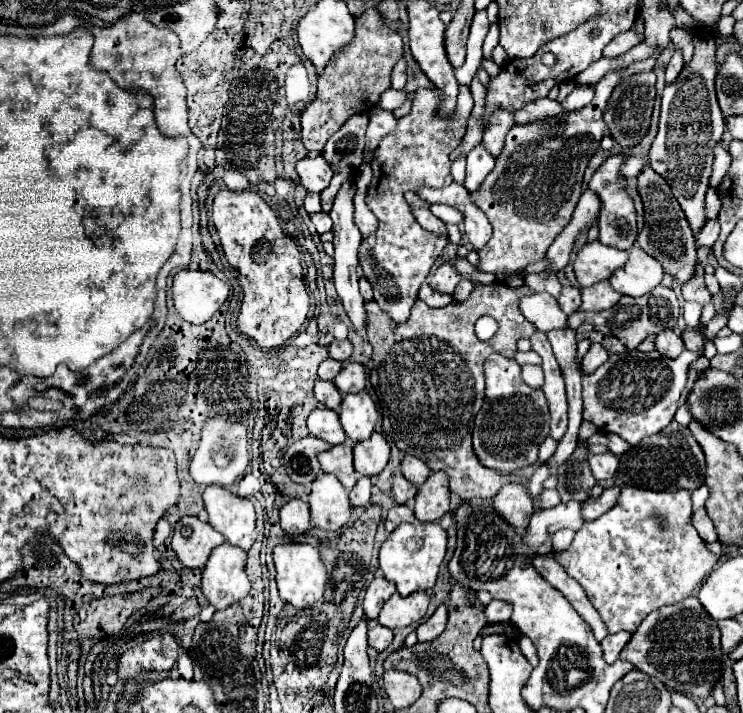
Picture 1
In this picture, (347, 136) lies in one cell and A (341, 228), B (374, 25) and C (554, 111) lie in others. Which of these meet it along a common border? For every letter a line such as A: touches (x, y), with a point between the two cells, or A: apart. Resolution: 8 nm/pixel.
A: touches (338, 191)
B: touches (340, 127)
C: apart

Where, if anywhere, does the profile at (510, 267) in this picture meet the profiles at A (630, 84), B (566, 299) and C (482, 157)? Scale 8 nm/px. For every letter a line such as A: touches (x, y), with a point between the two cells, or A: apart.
A: touches (606, 105)
B: apart
C: touches (485, 177)

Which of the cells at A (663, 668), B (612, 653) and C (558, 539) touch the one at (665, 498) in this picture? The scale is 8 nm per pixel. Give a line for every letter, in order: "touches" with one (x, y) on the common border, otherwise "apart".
A: touches (660, 607)
B: touches (620, 631)
C: touches (569, 546)

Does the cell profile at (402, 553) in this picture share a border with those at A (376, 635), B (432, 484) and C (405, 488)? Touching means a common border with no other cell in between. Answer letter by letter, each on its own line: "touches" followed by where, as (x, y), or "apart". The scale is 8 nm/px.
A: apart
B: touches (427, 522)
C: apart

